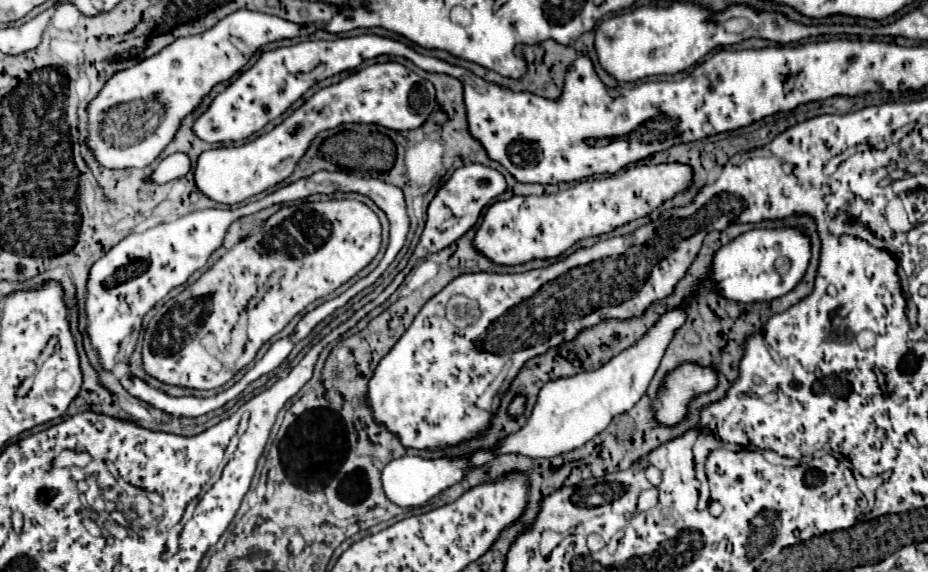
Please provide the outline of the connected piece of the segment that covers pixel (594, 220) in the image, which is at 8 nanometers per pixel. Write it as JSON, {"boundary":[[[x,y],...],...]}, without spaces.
{"boundary":[[[658,164],[658,166],[632,166],[622,168],[620,172],[600,178],[600,180],[584,180],[576,186],[562,190],[558,194],[544,194],[544,196],[512,196],[510,200],[500,200],[492,204],[484,216],[484,222],[480,230],[476,232],[474,244],[476,250],[484,252],[492,262],[496,264],[522,264],[532,258],[556,258],[562,252],[566,252],[572,244],[576,244],[582,238],[598,236],[604,232],[612,232],[614,228],[636,220],[640,216],[650,214],[656,210],[664,200],[672,198],[674,194],[686,190],[692,180],[692,170],[684,164]]]}

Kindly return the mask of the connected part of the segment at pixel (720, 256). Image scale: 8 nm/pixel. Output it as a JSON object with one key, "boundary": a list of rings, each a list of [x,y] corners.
{"boundary":[[[754,228],[720,246],[712,258],[710,274],[700,282],[710,284],[712,292],[726,300],[742,304],[770,302],[788,294],[802,282],[810,256],[810,238],[802,228]]]}

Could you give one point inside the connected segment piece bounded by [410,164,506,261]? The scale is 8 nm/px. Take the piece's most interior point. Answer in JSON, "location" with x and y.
{"location":[455,209]}

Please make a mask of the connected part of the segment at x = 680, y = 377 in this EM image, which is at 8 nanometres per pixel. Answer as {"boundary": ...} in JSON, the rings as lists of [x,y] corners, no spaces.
{"boundary":[[[682,364],[668,374],[664,388],[658,396],[660,406],[656,420],[662,424],[676,424],[686,416],[686,404],[698,392],[708,392],[716,386],[716,372],[712,368],[696,368],[696,364]]]}

